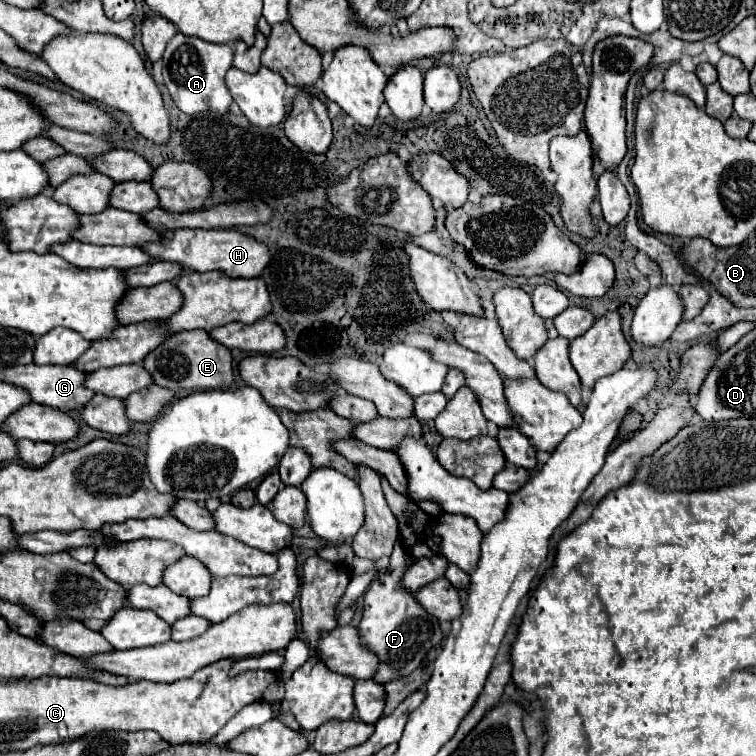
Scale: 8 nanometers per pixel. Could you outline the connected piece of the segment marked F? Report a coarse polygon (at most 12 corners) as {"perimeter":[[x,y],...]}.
{"perimeter":[[397,542],[365,592],[361,642],[373,680],[409,676],[443,640],[439,620],[401,586]]}

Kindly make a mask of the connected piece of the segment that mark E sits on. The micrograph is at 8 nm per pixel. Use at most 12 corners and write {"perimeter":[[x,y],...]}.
{"perimeter":[[205,330],[169,336],[143,364],[157,386],[217,390],[231,350]]}

